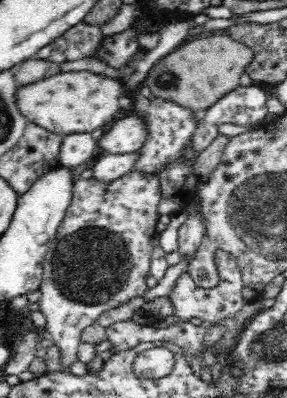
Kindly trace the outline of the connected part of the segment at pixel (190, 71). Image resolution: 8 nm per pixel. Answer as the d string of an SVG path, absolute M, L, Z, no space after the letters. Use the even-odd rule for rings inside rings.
M223 33L206 34L183 43L157 61L145 78L144 85L155 98L176 103L178 107L194 111L194 114L206 111L240 86L240 74L245 71L253 55L246 45L230 40Z

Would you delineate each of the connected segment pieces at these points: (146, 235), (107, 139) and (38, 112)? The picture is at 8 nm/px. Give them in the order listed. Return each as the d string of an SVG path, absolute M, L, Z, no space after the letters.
M150 171L127 172L111 181L91 177L75 181L72 200L49 252L43 261L42 286L39 311L46 317L46 330L51 334L54 346L59 348L60 371L69 372L78 360L81 332L89 327L102 312L118 306L134 296L143 296L148 289L145 276L150 272L155 250L152 239L158 234L156 224L161 216L158 206L162 202L160 175Z
M135 111L134 114L124 115L122 120L114 122L112 128L104 133L104 138L97 140L97 145L101 146L99 150L104 150L105 154L136 152L146 144L148 134L150 129L147 120Z
M60 72L46 80L20 86L16 90L16 105L22 117L50 132L61 135L91 133L92 128L102 126L118 112L120 96L122 86L112 78L90 72Z

